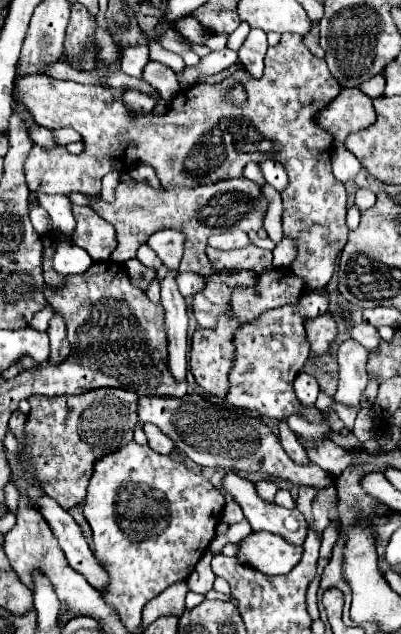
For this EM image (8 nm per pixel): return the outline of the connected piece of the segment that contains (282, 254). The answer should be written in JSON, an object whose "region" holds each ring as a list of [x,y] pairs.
{"region":[[[288,237],[282,239],[273,249],[273,265],[275,267],[289,267],[291,261],[295,259],[295,241]]]}

